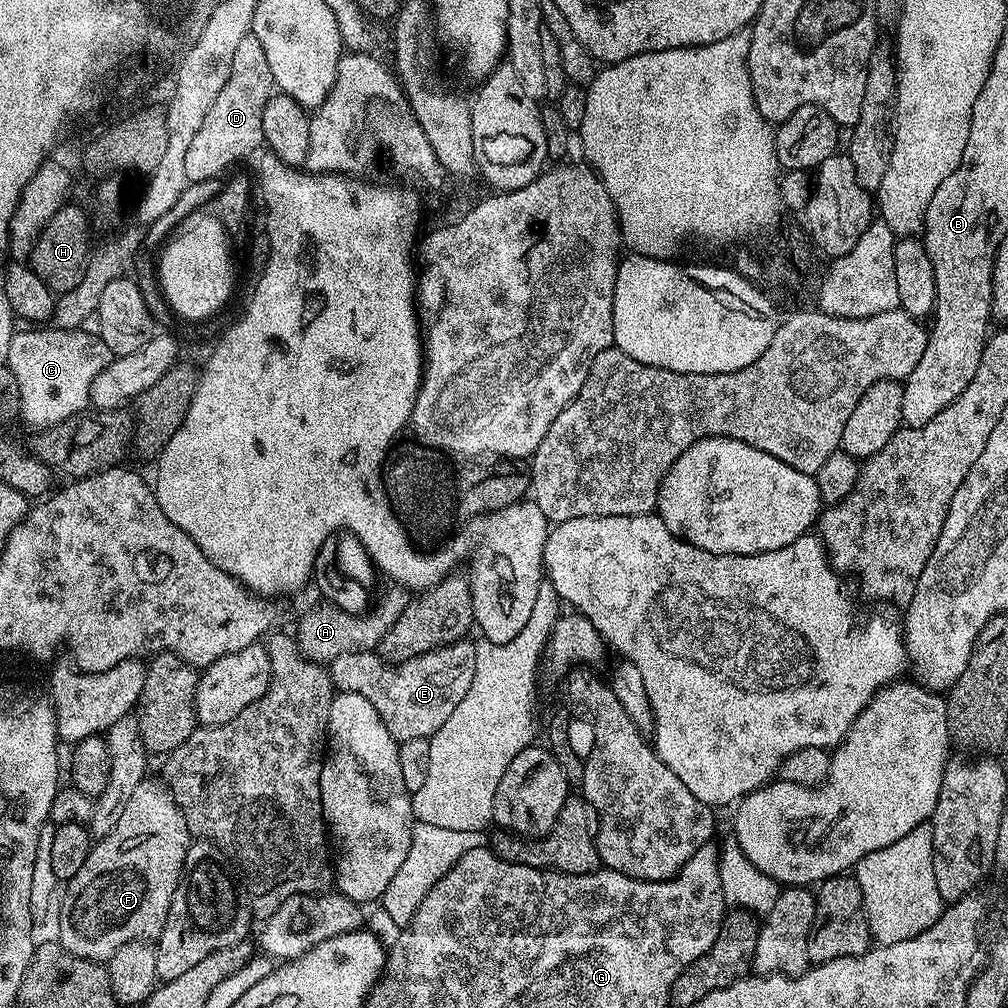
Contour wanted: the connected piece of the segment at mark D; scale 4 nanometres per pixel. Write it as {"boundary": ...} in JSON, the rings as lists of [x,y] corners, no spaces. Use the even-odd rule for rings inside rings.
{"boundary":[[[250,34],[242,38],[242,42],[238,42],[238,47],[234,49],[230,76],[226,78],[226,84],[219,91],[218,98],[214,98],[214,106],[210,106],[206,118],[202,118],[198,134],[194,134],[190,146],[186,149],[188,181],[196,185],[203,180],[212,180],[215,176],[223,177],[235,160],[250,155],[256,147],[264,144],[262,110],[266,110],[266,102],[273,95],[274,83],[269,61],[258,38]]]}

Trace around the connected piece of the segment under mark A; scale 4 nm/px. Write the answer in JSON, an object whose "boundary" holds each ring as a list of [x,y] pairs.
{"boundary":[[[388,586],[380,596],[380,601],[373,603],[366,612],[346,614],[338,606],[319,602],[304,612],[304,617],[296,624],[294,635],[300,652],[308,660],[325,666],[331,665],[342,654],[351,652],[370,652],[379,649],[382,638],[390,631],[390,626],[402,618],[402,610],[411,602],[413,593],[403,586]]]}

